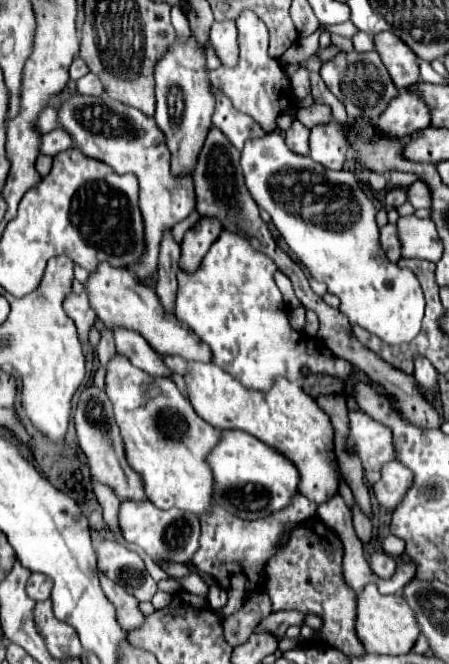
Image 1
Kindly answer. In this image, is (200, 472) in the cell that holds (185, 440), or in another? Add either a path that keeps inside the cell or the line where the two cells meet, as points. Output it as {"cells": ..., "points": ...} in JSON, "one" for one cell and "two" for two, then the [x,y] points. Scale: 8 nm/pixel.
{"cells":"one","points":[[197,454]]}

